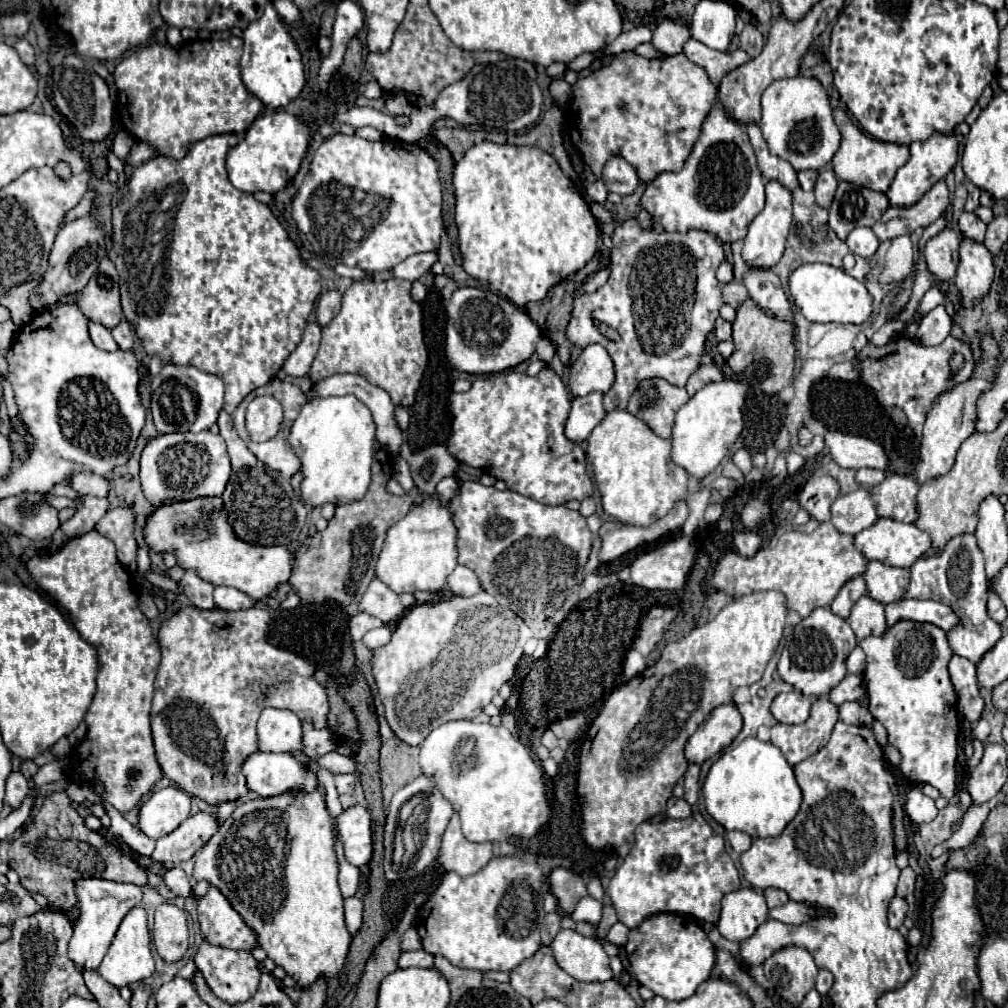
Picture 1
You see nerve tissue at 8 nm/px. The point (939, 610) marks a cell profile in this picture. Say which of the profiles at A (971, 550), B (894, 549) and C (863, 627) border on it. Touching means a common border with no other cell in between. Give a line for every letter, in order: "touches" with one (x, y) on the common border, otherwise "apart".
A: touches (938, 602)
B: apart
C: touches (885, 616)

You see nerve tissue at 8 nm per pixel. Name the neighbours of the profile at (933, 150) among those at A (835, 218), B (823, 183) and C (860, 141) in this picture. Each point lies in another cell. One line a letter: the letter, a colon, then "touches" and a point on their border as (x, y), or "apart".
A: touches (887, 199)
B: apart
C: touches (899, 168)

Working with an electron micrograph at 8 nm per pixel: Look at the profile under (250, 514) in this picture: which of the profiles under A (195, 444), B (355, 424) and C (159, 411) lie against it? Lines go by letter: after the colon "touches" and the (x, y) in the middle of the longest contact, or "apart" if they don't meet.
A: touches (229, 461)
B: touches (303, 501)
C: touches (218, 416)

